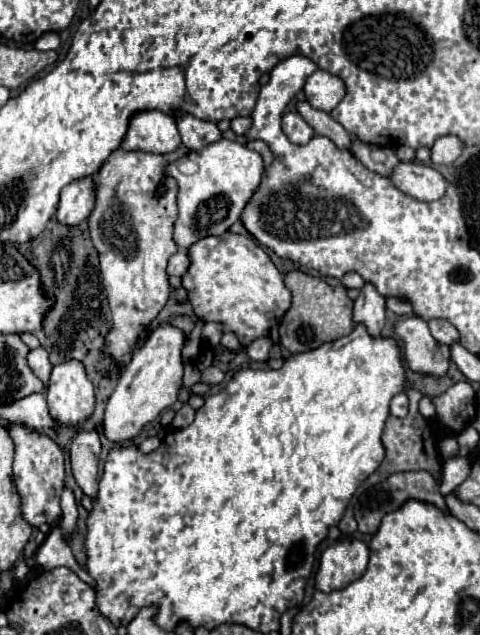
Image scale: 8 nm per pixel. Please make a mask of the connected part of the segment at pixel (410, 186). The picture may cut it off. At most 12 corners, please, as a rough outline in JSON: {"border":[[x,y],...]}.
{"border":[[414,162],[396,166],[390,180],[424,202],[440,200],[450,182]]}

